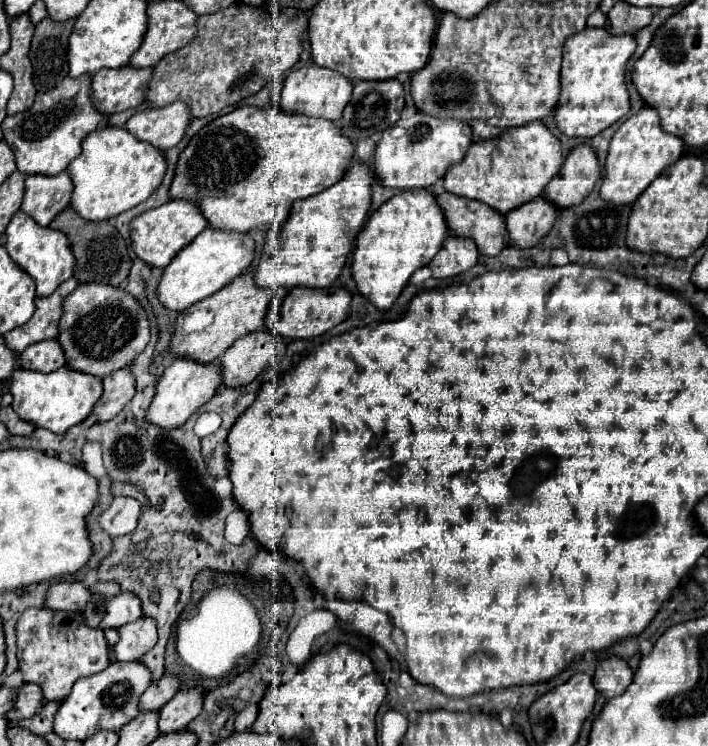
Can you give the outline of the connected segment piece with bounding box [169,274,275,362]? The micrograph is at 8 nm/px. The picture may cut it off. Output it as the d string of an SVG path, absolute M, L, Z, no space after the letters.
M241 274L229 286L213 296L195 302L195 306L183 310L173 326L173 338L169 342L171 354L193 362L215 362L237 338L263 330L263 318L267 316L269 302L275 298L275 290L259 288L253 282L253 274Z

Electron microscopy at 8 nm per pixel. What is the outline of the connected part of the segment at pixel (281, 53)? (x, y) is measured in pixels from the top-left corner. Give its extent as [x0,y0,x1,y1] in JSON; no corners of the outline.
[147,4,307,118]

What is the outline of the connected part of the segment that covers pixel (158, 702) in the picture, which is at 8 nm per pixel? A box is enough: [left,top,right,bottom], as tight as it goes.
[139,674,179,712]

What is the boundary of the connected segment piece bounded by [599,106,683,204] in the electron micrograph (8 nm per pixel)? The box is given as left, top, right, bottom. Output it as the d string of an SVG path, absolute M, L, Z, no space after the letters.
M643 106L631 118L627 118L609 142L609 154L605 162L605 178L599 196L611 204L633 204L637 196L683 154L683 140L661 130L659 116L653 108Z

